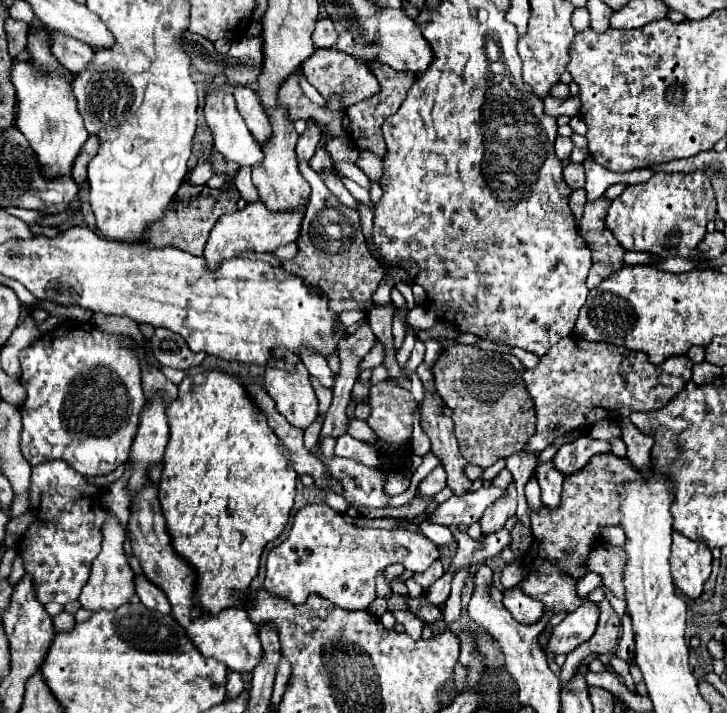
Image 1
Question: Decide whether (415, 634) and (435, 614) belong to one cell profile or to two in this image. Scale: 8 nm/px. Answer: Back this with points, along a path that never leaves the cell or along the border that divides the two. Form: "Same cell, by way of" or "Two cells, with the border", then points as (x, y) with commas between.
Two cells, with the border (409, 609), (418, 618), (425, 620), (427, 624)

